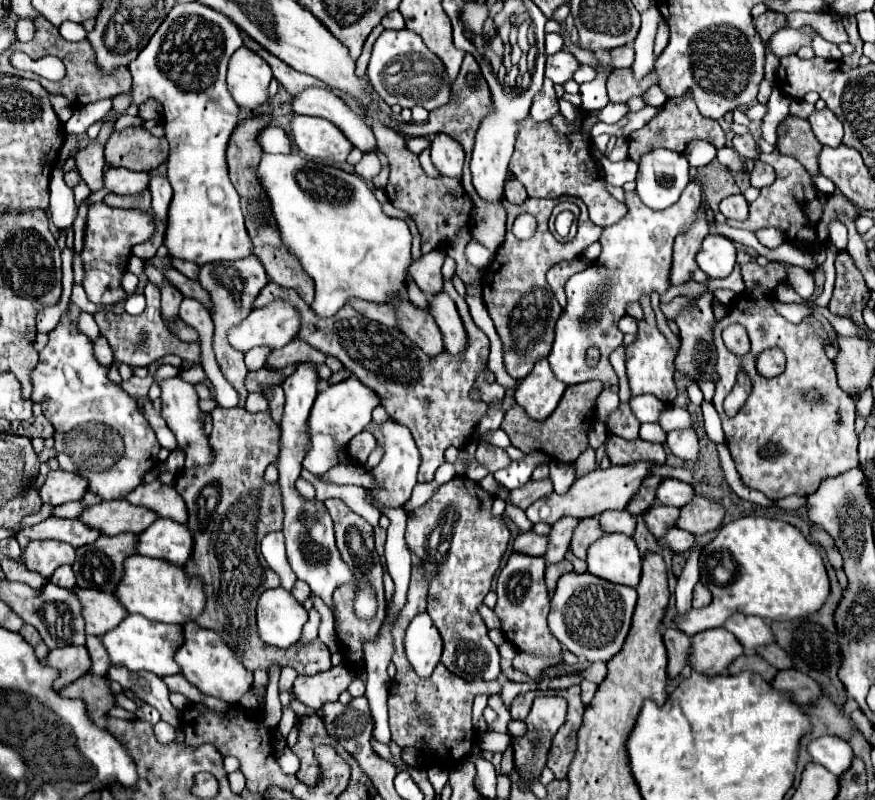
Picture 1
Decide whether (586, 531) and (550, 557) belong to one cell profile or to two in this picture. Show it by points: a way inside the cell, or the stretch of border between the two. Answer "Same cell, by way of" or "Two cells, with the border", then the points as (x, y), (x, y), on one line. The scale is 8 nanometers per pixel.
Two cells, with the border (569, 550), (572, 535), (575, 531), (575, 528), (578, 526), (579, 520)

